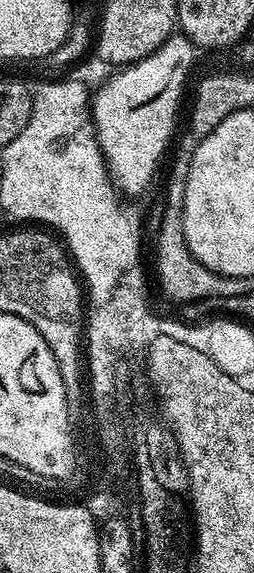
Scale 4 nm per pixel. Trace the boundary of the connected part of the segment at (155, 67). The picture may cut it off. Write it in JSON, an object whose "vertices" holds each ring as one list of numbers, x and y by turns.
{"vertices":[[172,34,152,55,116,70,115,76,99,92,94,92,91,118,95,120,95,136,99,138,99,147,107,160,107,169,120,192,128,191,135,195,150,185,151,178,155,175,155,162,162,157,163,150,171,139,171,130,175,127,175,110,179,107,179,98,183,95,183,86,187,83,187,74,191,71,195,54,197,48,186,35]]}

